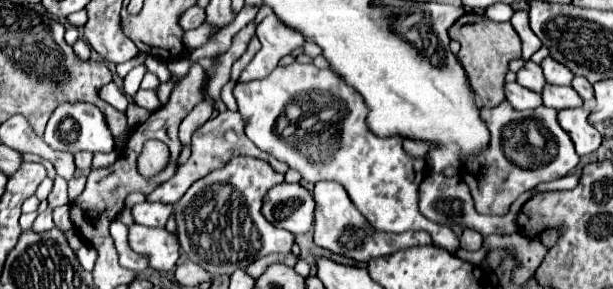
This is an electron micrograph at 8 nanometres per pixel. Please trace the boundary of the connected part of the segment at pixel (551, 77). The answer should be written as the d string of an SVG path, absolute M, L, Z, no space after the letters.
M546 57L540 65L542 65L544 77L550 85L570 85L570 81L574 79L574 73L570 73L570 69L566 69L562 63L554 61L552 57Z

